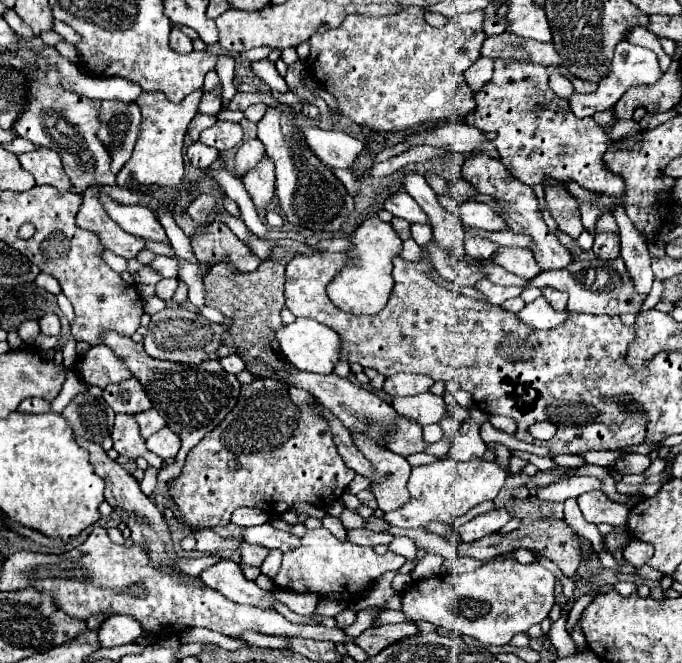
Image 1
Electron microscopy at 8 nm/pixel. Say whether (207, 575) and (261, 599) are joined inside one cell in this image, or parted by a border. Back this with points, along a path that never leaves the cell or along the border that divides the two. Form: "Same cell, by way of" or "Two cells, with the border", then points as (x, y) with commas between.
Same cell, by way of (257, 594)

